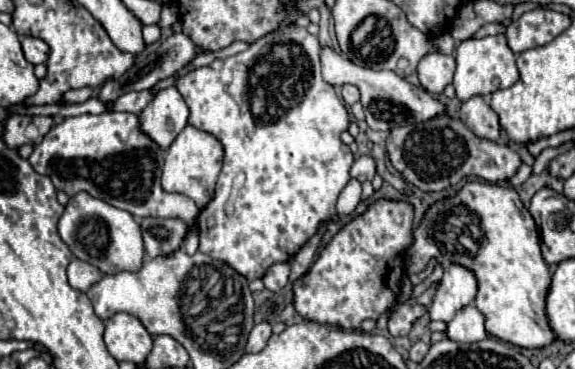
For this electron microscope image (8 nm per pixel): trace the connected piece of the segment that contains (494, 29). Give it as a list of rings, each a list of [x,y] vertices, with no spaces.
[[[491,23],[484,25],[473,37],[480,39],[485,36],[504,34],[505,32],[506,27],[502,23]]]

